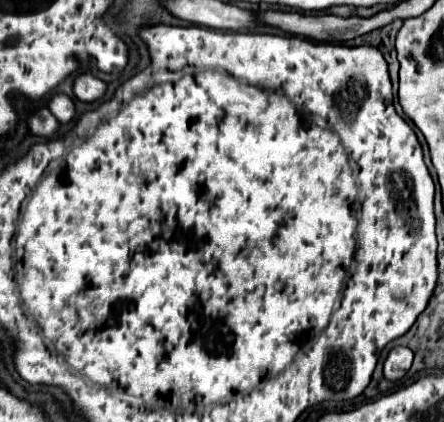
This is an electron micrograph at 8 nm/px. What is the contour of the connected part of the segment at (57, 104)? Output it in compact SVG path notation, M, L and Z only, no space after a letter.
M55 93L49 101L49 109L51 113L63 123L63 125L71 125L75 123L75 117L77 117L77 111L75 111L75 103L63 95L63 93Z

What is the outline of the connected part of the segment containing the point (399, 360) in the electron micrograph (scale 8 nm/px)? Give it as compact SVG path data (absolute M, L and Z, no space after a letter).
M395 347L389 351L383 363L383 375L387 381L399 381L413 363L413 351L409 347Z

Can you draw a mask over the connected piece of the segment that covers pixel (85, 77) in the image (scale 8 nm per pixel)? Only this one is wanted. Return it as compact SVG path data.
M81 73L75 77L75 95L81 101L95 103L105 97L105 91L107 91L107 85L91 73Z

